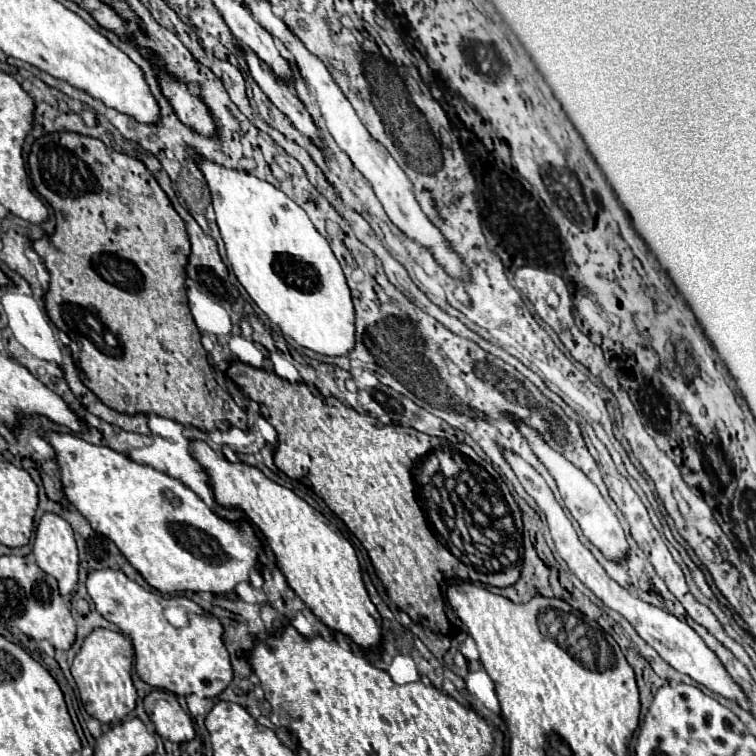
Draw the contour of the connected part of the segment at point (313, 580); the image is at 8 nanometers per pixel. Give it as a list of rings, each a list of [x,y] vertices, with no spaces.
[[[192,439],[188,445],[194,461],[208,477],[216,503],[226,509],[240,509],[260,531],[276,557],[278,569],[306,607],[330,629],[348,635],[364,649],[378,651],[382,617],[366,593],[354,547],[344,535],[292,489],[274,483],[260,469],[248,463],[232,463],[216,455],[216,451],[200,439]]]

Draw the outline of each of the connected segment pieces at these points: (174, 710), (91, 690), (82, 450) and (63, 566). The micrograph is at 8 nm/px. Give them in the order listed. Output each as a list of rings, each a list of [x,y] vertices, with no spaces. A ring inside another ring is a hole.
[[[154,689],[144,697],[144,709],[152,719],[156,733],[172,743],[188,743],[194,739],[194,725],[190,715],[180,707],[170,691]]]
[[[94,629],[86,637],[82,649],[74,657],[70,671],[90,717],[98,719],[100,723],[114,723],[134,711],[138,696],[132,681],[132,661],[134,647],[122,633],[110,629]]]
[[[46,431],[42,439],[54,449],[54,461],[60,471],[62,491],[66,499],[84,515],[94,531],[114,541],[120,553],[130,561],[130,565],[144,577],[150,587],[158,589],[160,593],[210,591],[230,595],[240,581],[250,581],[250,569],[254,569],[262,547],[254,529],[246,521],[238,527],[226,519],[220,519],[182,481],[168,477],[152,465],[140,465],[130,457],[112,451],[110,447],[92,445],[76,435],[56,431]],[[164,489],[172,489],[182,499],[182,507],[172,507],[162,495]]]
[[[44,513],[32,547],[36,565],[58,581],[60,593],[70,595],[78,581],[78,549],[70,525],[56,513]]]

